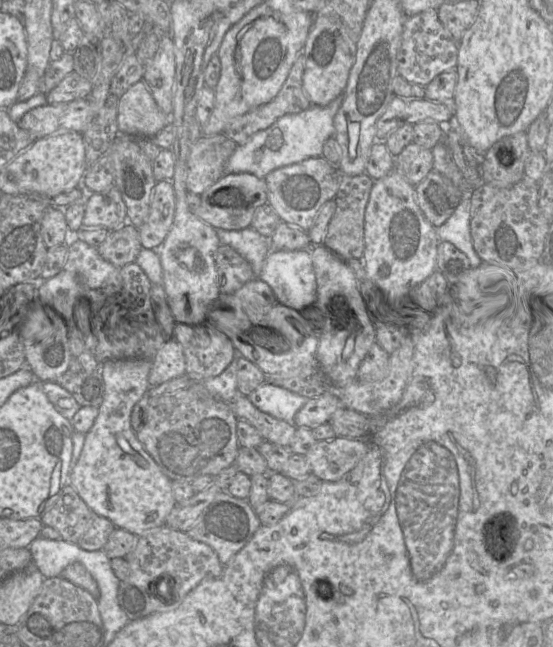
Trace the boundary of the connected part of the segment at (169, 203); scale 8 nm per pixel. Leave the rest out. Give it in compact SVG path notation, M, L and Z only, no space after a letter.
M159 181L153 188L151 195L150 214L147 221L138 228L141 245L144 249L159 248L170 232L174 223L176 198L172 181Z

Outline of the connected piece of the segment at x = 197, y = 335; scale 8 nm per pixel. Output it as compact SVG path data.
M175 321L172 335L182 347L185 374L193 382L218 376L235 355L235 347L221 324L203 327Z

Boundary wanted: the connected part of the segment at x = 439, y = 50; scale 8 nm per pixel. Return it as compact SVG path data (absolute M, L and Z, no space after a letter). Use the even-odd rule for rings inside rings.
M427 9L419 14L406 17L397 54L399 76L410 83L425 87L439 74L455 69L457 59L458 42L440 22L437 10Z

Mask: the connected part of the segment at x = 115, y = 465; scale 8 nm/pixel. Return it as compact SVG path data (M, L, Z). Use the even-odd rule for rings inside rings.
M151 353L145 355L133 355L133 356L125 356L125 357L113 357L110 359L106 359L103 363L101 363L101 375L104 381L104 397L101 406L99 407L99 413L95 422L91 429L85 434L85 442L79 456L79 459L75 466L72 467L71 472L69 474L69 484L71 484L74 489L77 491L78 495L81 499L86 503L86 505L93 511L94 514L107 518L110 520L115 528L124 529L136 536L141 535L145 531L150 529L165 526L165 520L168 514L171 512L173 507L176 504L172 493L172 485L170 480L160 469L160 467L155 463L152 457L147 453L143 445L138 441L136 438L136 434L132 429L130 416L135 404L142 398L142 396L147 392L150 388L148 376L151 370ZM122 435L126 441L129 443L130 447L136 452L137 454L134 456L132 454L125 453L117 443L117 436Z

